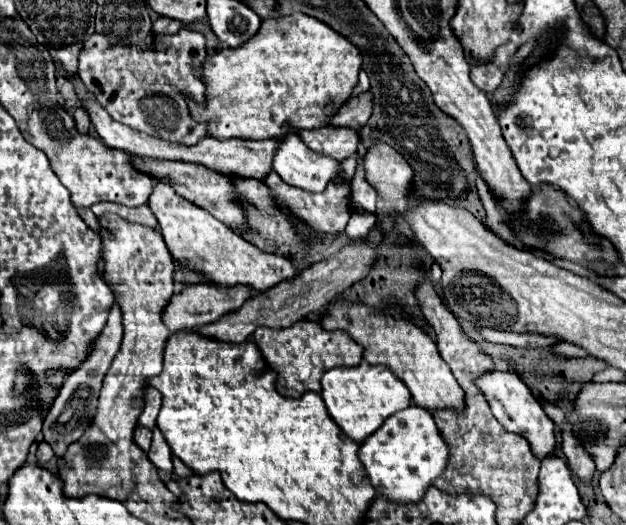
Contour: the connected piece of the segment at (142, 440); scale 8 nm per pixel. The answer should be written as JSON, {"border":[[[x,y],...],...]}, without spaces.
{"border":[[[137,426],[137,428],[135,428],[135,442],[137,442],[137,446],[139,446],[143,452],[147,452],[147,450],[149,450],[149,444],[151,444],[151,430],[147,430],[147,428],[143,428],[143,426]]]}

